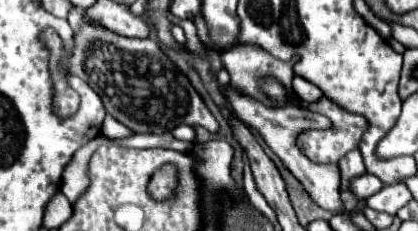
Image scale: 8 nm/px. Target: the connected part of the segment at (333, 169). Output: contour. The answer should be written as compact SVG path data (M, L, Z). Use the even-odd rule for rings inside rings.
M230 86L226 90L228 90L228 102L234 108L234 114L238 118L242 118L246 124L250 124L260 134L260 138L270 146L270 150L292 172L292 176L306 188L306 192L312 196L312 200L326 210L344 212L342 202L340 202L340 170L338 170L338 164L316 164L296 144L296 140L302 132L332 128L330 118L326 118L318 112L298 108L298 106L266 110L266 106L258 106L258 102L254 102L254 98L242 98L242 94L234 94L234 90L230 90Z

